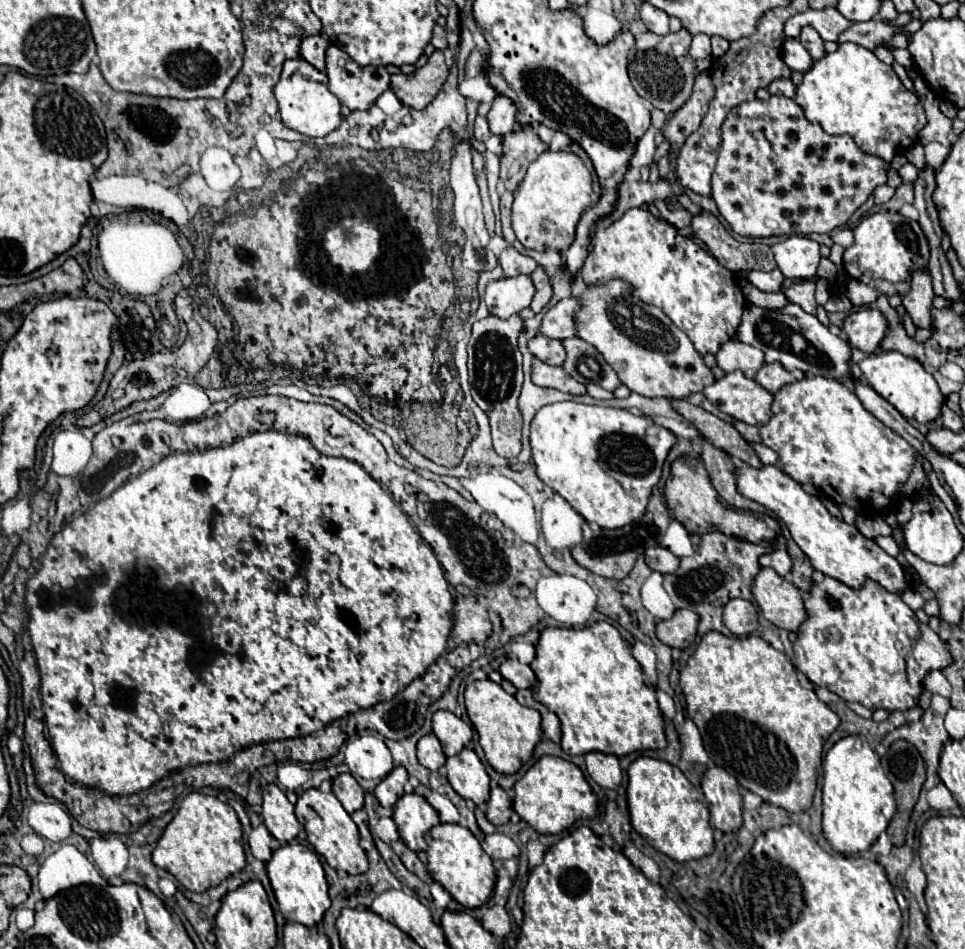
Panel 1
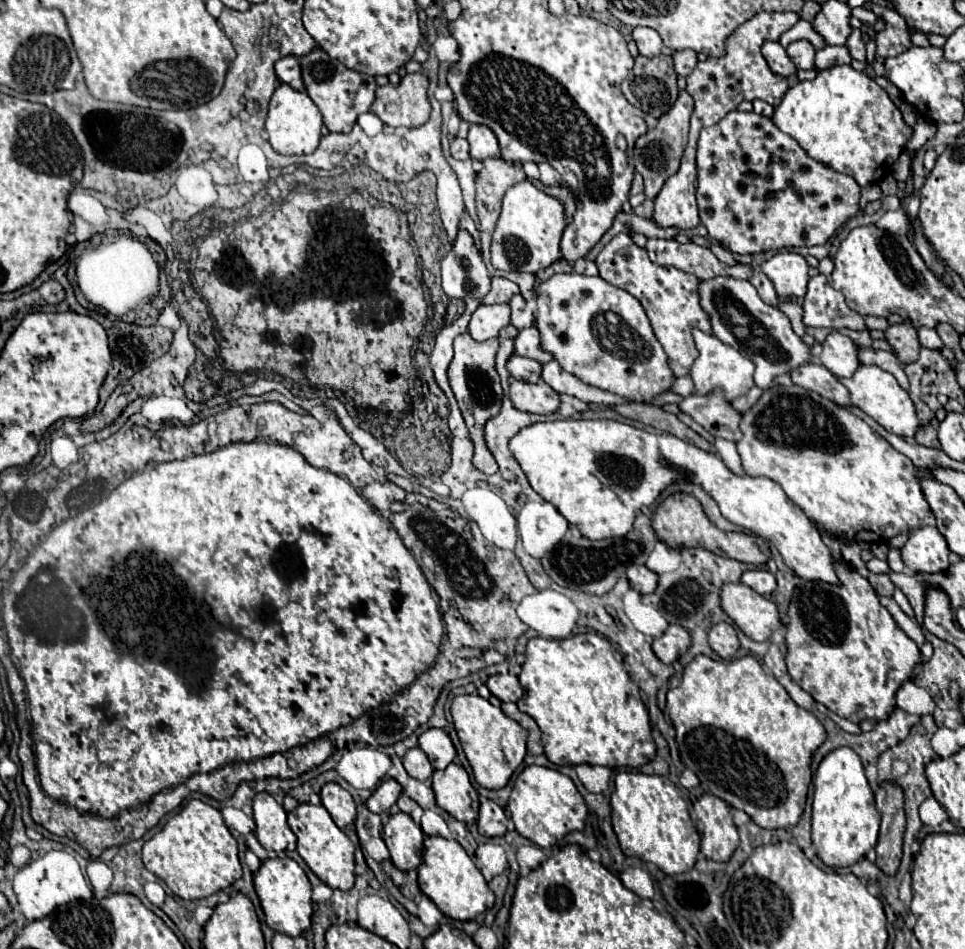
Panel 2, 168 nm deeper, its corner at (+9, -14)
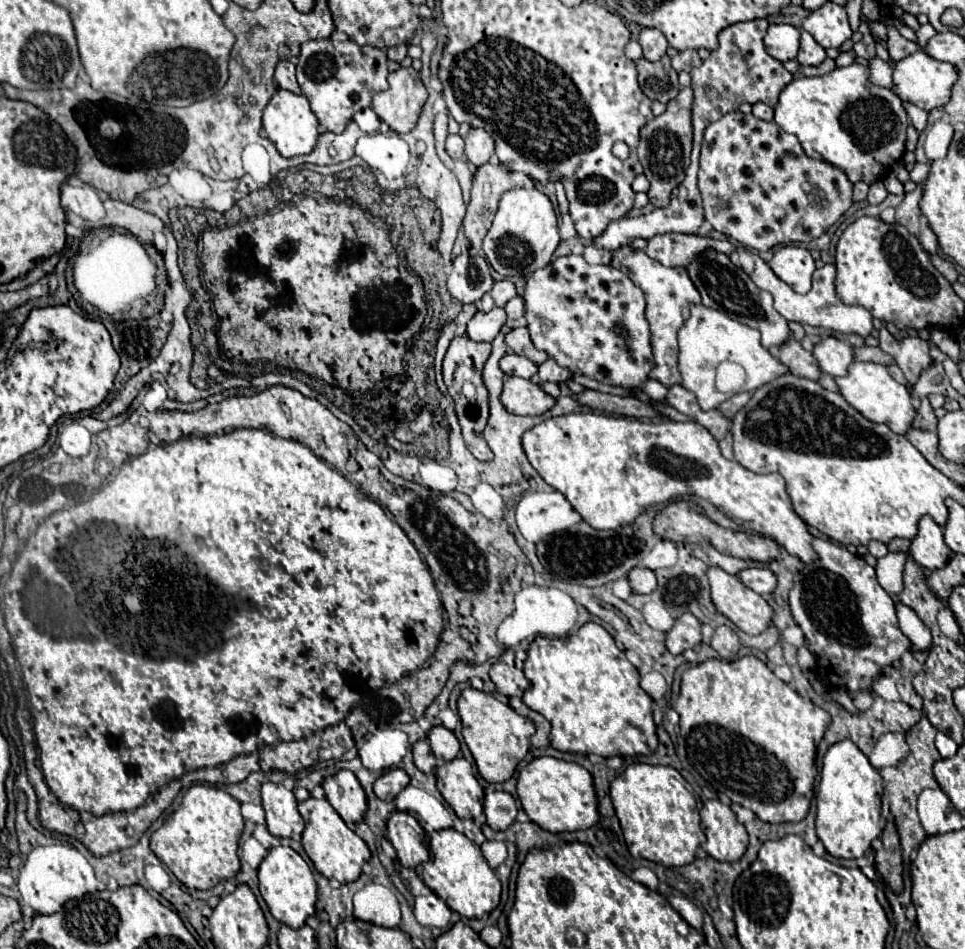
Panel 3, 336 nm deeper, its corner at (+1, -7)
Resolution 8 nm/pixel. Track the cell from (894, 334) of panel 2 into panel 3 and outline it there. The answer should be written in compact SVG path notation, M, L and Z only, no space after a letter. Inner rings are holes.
M887 328L879 330L879 348L885 354L893 356L897 366L903 370L909 386L913 386L919 374L933 362L929 356L929 342L913 336L903 338L903 342L897 342Z

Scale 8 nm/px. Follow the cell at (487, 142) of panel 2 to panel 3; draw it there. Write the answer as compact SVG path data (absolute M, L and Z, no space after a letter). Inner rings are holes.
M471 128L469 134L465 136L465 158L479 168L485 162L489 162L489 158L493 158L493 154L495 154L493 140L489 140L489 136L485 136L485 132L481 132L481 128Z

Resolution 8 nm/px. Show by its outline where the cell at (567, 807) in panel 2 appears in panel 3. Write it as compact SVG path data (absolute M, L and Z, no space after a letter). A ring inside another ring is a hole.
M551 756L531 760L519 772L517 794L531 822L539 824L543 830L549 830L553 834L585 830L599 820L593 776L575 762L557 760Z

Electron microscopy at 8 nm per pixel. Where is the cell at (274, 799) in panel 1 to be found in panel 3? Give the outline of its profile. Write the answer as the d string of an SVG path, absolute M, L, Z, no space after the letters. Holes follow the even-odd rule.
M265 782L261 786L263 808L267 814L267 828L273 836L289 838L291 834L301 834L305 822L297 810L297 798L289 788L275 782Z

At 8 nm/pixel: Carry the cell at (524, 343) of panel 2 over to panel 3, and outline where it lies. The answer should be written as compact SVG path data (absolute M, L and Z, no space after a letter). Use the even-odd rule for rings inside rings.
M515 328L509 334L505 334L505 344L507 344L509 354L525 356L535 364L543 364L547 360L545 352L537 352L533 348L533 342L529 340L529 330L527 328Z

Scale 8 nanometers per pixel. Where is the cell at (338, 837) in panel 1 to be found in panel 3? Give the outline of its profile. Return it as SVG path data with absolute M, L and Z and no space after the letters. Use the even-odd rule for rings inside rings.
M309 798L305 802L299 802L299 812L305 820L301 844L307 852L307 856L311 858L313 866L317 868L317 872L321 872L325 878L335 878L341 884L357 880L361 874L363 862L369 860L367 844L353 830L349 830L345 826L341 816L333 810L333 806L325 798L323 800Z

